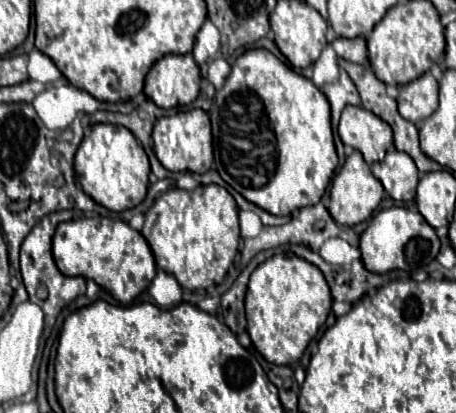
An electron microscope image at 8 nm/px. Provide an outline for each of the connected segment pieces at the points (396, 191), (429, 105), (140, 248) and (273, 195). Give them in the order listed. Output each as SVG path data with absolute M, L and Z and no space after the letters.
M389 148L383 162L375 162L371 170L393 200L397 202L415 200L415 188L419 182L419 174L417 174L417 166L411 160L411 156L395 148Z
M431 72L423 74L411 84L401 86L397 106L399 114L413 124L419 124L431 116L431 112L437 108L437 80L431 76Z
M77 218L59 224L53 236L53 258L65 276L83 276L95 280L101 288L111 292L121 304L131 304L157 274L157 266L147 240L127 222L111 218Z
M267 50L241 54L209 110L215 170L245 200L275 216L317 204L337 168L325 94Z

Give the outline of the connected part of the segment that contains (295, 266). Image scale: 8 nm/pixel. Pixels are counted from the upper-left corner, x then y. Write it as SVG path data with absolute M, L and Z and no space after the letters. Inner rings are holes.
M277 254L259 264L251 274L245 298L247 332L255 350L271 364L291 366L299 362L309 340L325 324L329 312L331 294L323 274L319 268L293 254Z

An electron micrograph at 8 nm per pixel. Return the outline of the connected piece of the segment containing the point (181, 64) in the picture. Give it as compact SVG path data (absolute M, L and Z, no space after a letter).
M167 54L153 64L145 78L145 96L161 108L191 104L199 94L201 74L191 54Z

